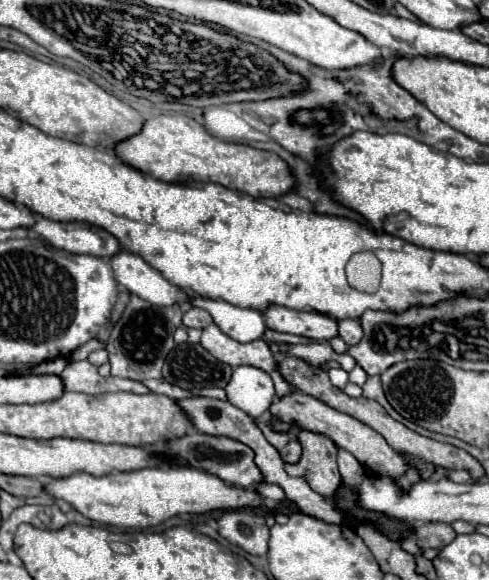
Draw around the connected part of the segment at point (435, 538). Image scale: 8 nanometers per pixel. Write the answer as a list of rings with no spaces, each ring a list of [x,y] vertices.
[[[425,524],[415,528],[415,536],[421,548],[441,550],[455,540],[457,532],[451,528],[451,524]]]

